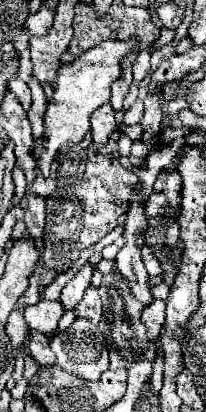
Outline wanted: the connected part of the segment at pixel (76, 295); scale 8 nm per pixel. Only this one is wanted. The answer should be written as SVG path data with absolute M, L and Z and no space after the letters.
M86 262L86 264L78 270L78 274L64 286L62 296L60 296L60 302L62 302L62 306L64 306L66 310L72 310L72 308L82 300L86 288L90 286L92 274L94 274L94 266L92 266L90 262Z

